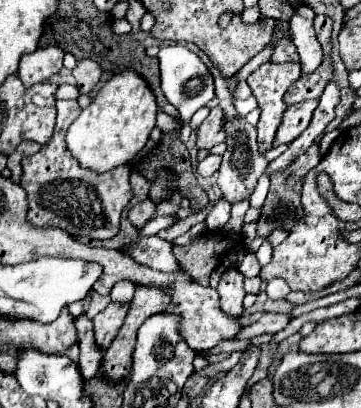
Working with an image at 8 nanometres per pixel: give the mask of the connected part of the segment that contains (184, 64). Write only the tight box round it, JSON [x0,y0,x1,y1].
[158,46,214,143]

